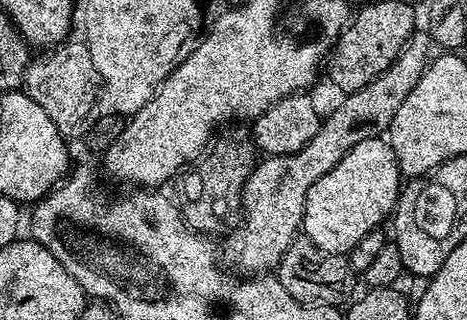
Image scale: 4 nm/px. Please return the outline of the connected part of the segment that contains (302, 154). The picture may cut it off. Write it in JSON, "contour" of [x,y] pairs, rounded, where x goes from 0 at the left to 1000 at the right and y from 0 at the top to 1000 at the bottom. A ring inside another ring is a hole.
{"contour":[[[887,91],[854,175],[794,263],[741,291],[739,306],[707,356],[698,353],[683,413],[640,475],[567,488],[544,516],[512,609],[512,644],[525,653],[525,706],[516,706],[482,756],[478,806],[501,831],[501,847],[525,863],[548,863],[582,847],[602,819],[606,788],[638,741],[653,691],[657,600],[683,550],[700,550],[760,450],[814,431],[831,409],[854,325],[872,313],[880,275],[897,263],[912,206],[931,169],[931,134],[916,91]]]}

